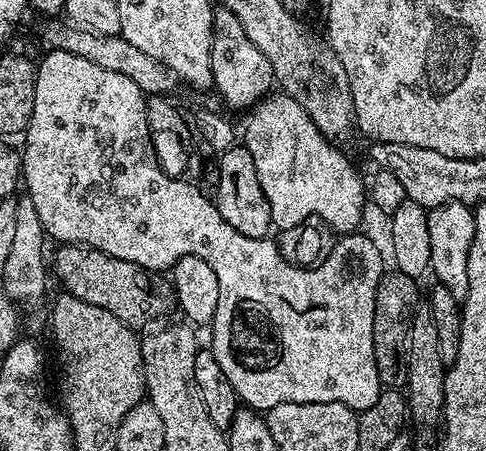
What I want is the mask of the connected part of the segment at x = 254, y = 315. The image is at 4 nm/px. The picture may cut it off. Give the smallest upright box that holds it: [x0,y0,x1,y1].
[21,48,385,411]

